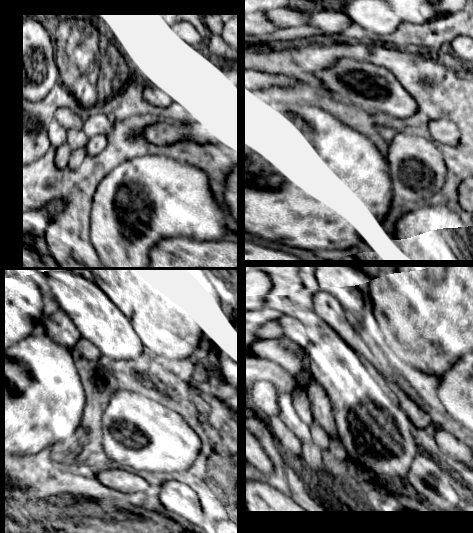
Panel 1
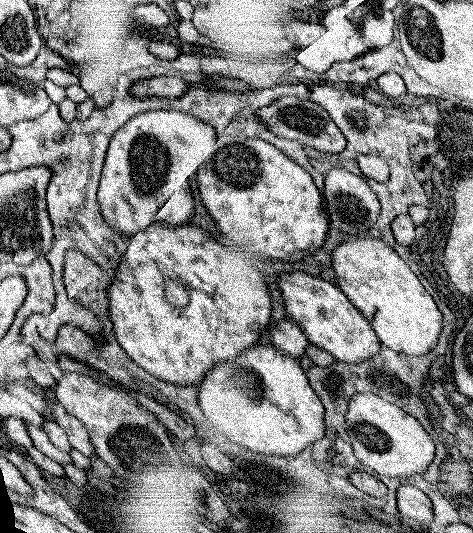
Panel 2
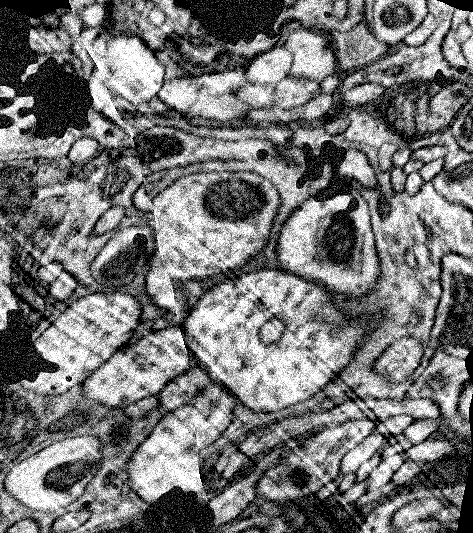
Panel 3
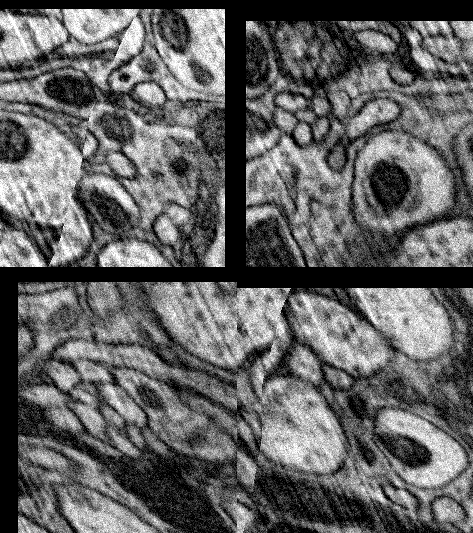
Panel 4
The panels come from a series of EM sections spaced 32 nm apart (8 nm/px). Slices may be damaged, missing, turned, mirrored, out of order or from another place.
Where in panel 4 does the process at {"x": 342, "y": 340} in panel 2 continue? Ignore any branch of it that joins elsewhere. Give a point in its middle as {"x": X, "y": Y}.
{"x": 341, "y": 339}

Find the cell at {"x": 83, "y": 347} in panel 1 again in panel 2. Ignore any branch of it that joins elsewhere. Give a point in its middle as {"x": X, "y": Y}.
{"x": 318, "y": 357}

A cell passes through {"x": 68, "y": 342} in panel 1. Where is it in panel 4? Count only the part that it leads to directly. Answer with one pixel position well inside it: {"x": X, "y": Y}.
{"x": 303, "y": 365}

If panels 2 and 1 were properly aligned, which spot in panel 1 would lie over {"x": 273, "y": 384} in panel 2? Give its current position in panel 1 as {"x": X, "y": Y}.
{"x": 39, "y": 373}

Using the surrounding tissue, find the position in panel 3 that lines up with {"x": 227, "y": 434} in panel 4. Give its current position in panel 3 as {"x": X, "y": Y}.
{"x": 269, "y": 472}

